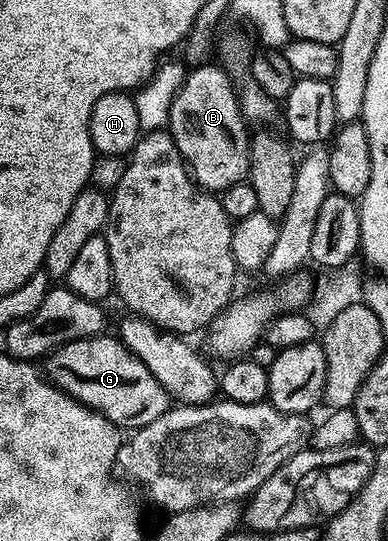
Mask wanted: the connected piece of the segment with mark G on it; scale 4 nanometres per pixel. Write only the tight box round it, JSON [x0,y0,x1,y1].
[43,335,171,430]

